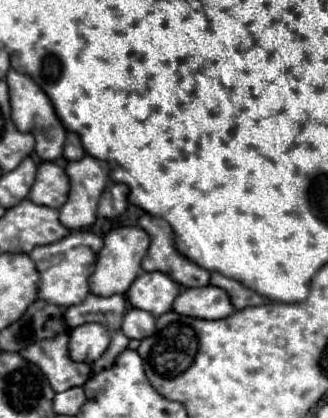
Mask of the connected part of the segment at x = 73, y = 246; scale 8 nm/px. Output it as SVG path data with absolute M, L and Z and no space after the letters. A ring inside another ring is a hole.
M83 229L71 231L67 237L59 239L57 243L35 247L29 253L29 257L35 261L37 271L41 275L39 297L49 303L61 305L61 307L81 303L89 293L87 279L89 279L91 271L95 269L95 259L97 259L97 253L101 251L101 247L103 247L103 239L99 235L95 235L91 231L83 231Z

